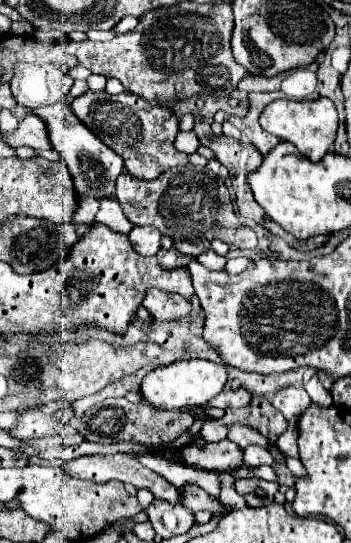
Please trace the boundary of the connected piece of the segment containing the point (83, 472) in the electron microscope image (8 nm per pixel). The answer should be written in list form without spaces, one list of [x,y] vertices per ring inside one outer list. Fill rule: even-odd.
[[[89,455],[89,457],[77,457],[69,463],[63,463],[63,469],[67,475],[77,477],[77,479],[87,479],[87,481],[95,481],[95,483],[107,483],[107,481],[121,481],[121,483],[131,483],[137,489],[147,489],[153,493],[155,499],[167,501],[171,505],[179,505],[181,503],[181,489],[171,485],[167,479],[163,479],[161,475],[157,475],[155,471],[143,467],[133,455]]]

